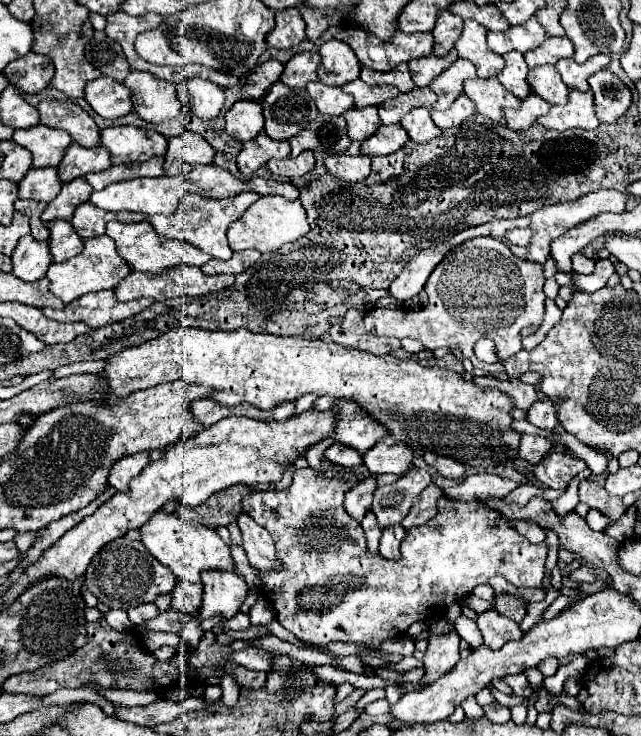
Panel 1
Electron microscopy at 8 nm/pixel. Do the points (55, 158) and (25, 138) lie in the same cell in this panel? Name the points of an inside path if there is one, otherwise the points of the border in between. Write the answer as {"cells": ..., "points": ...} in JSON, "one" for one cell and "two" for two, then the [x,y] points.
{"cells":"one","points":[[43,146]]}

